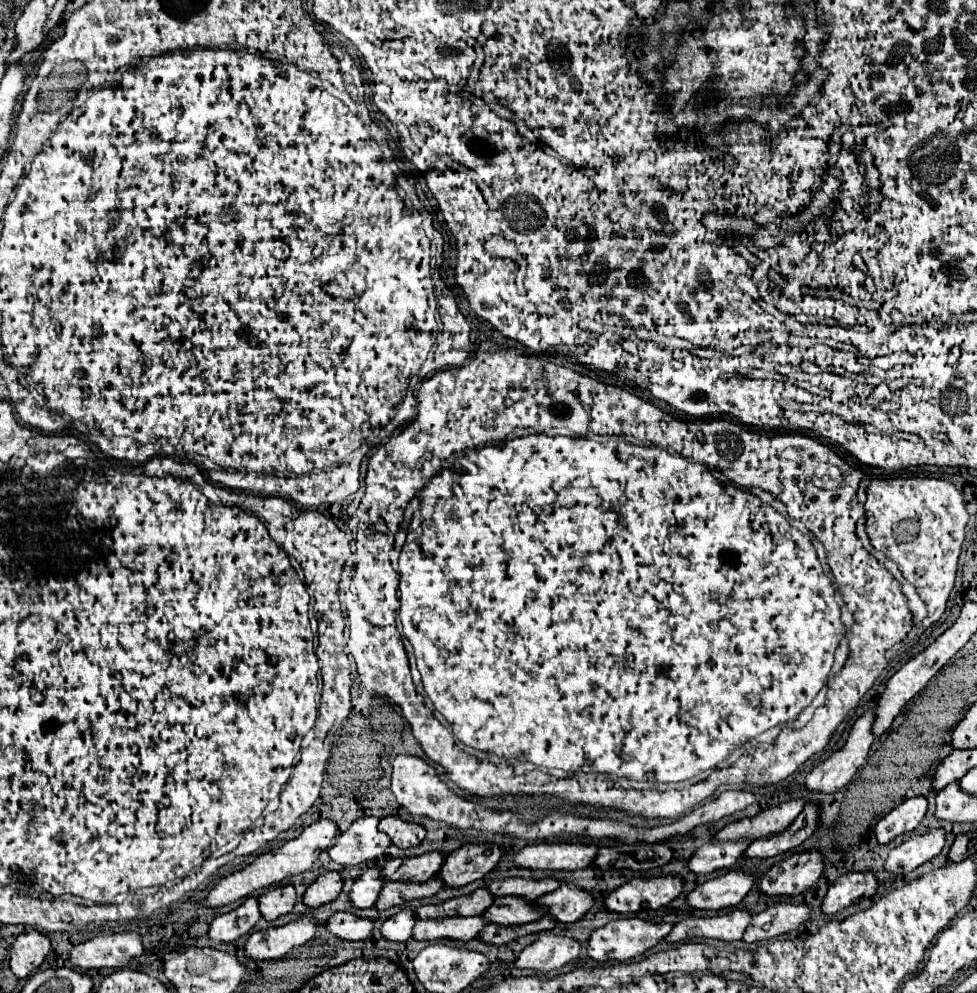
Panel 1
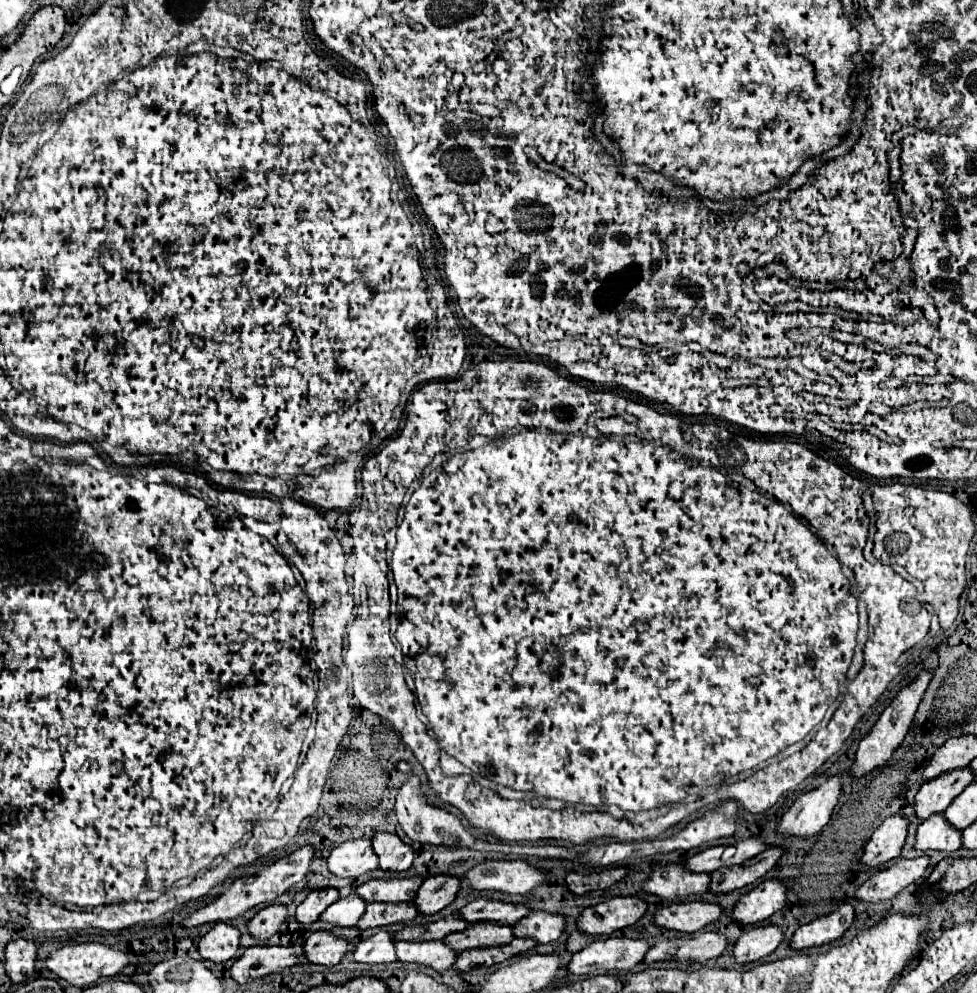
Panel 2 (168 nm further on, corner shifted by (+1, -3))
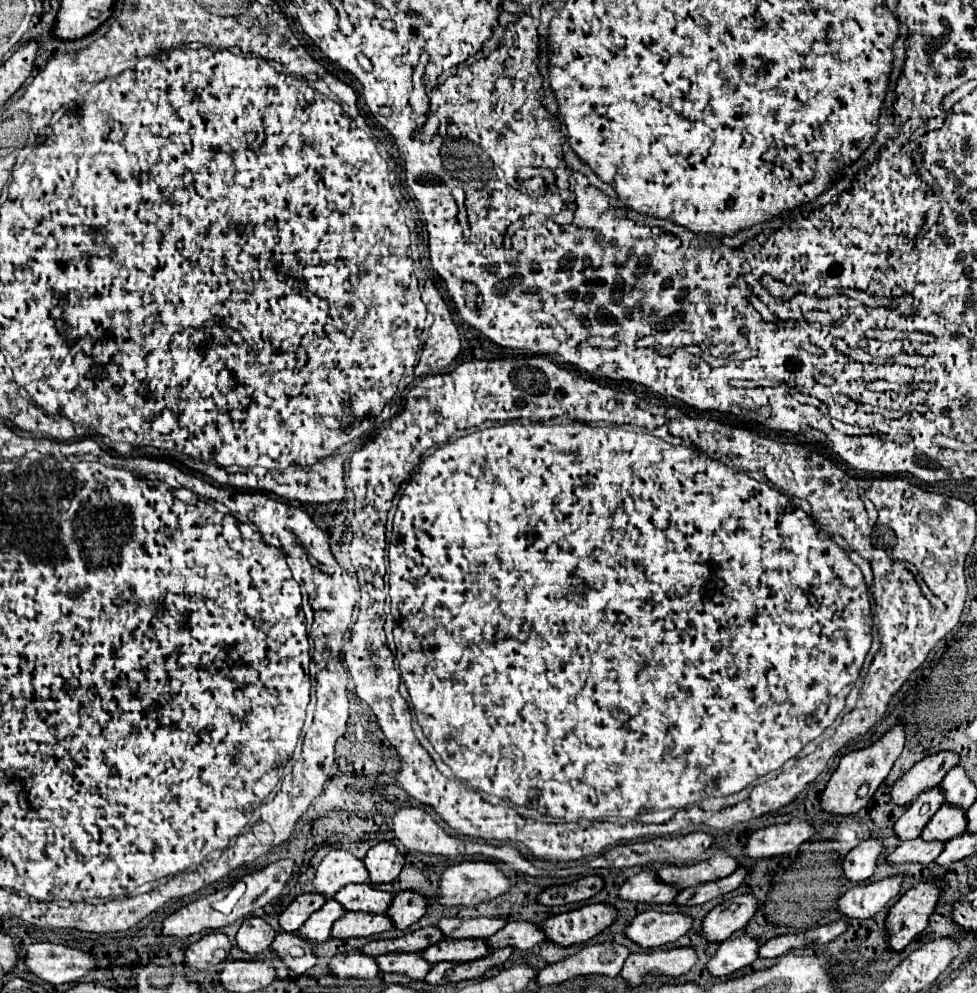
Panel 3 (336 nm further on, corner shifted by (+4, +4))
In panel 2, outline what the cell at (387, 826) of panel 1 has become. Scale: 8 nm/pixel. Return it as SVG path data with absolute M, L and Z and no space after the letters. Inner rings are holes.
M375 832L373 834L373 848L379 856L379 868L383 870L407 870L413 862L415 850L405 844L397 834L391 832Z

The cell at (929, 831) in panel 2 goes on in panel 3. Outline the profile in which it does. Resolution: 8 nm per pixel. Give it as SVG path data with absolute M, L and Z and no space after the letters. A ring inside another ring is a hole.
M922 837L912 839L912 841L904 841L900 847L896 847L890 855L888 855L888 863L890 865L900 865L900 863L918 863L922 867L928 867L944 849L944 843L940 841L922 841Z

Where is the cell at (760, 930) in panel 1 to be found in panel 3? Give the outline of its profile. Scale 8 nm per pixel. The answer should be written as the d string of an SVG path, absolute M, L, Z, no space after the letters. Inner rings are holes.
M748 935L732 937L720 943L716 955L706 963L706 973L712 977L726 977L758 959L758 943Z

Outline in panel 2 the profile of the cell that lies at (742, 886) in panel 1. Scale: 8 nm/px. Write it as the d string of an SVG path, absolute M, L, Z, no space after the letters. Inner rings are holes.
M701 900L677 902L677 904L657 910L655 924L667 930L695 932L715 922L721 914L723 914L723 908L721 904L715 904L715 902L701 902Z

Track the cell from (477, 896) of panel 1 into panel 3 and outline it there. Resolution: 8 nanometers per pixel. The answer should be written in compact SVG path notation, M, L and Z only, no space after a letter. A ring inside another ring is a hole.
M424 927L404 937L398 937L398 953L418 953L440 939L442 939L442 933L438 933L436 927Z

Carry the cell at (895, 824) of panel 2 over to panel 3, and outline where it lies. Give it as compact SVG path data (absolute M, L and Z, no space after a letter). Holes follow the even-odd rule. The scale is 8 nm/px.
M868 839L868 841L856 845L842 863L844 877L852 883L862 883L862 881L870 879L876 869L876 861L878 861L880 853L882 853L882 841L878 841L878 839Z

